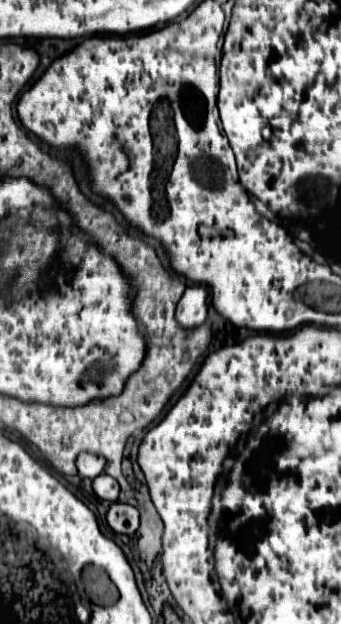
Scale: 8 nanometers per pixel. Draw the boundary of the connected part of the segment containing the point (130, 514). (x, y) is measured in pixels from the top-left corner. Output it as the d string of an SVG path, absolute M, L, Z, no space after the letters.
M115 502L115 504L111 504L111 508L107 512L107 524L119 534L131 536L139 528L139 512L137 512L137 508L133 508L129 504Z

